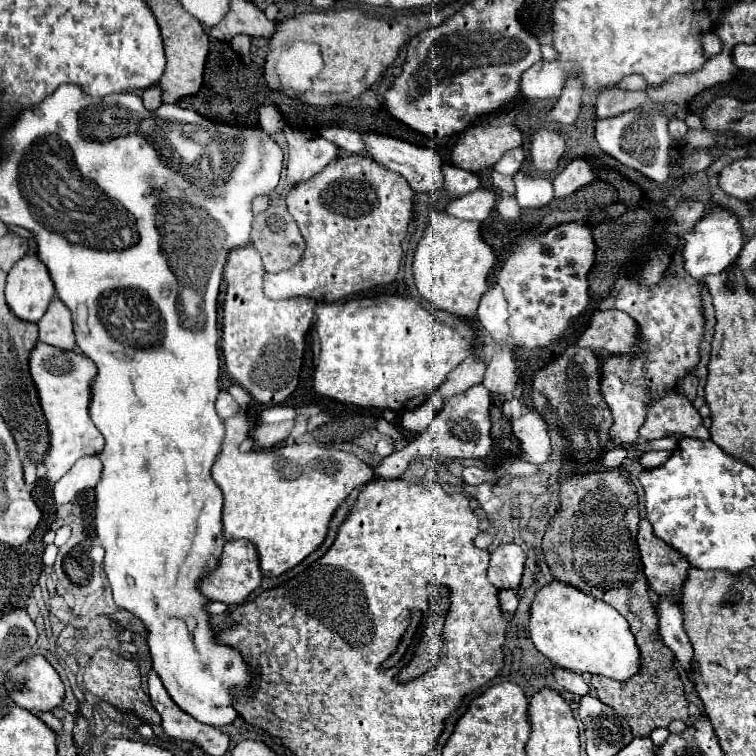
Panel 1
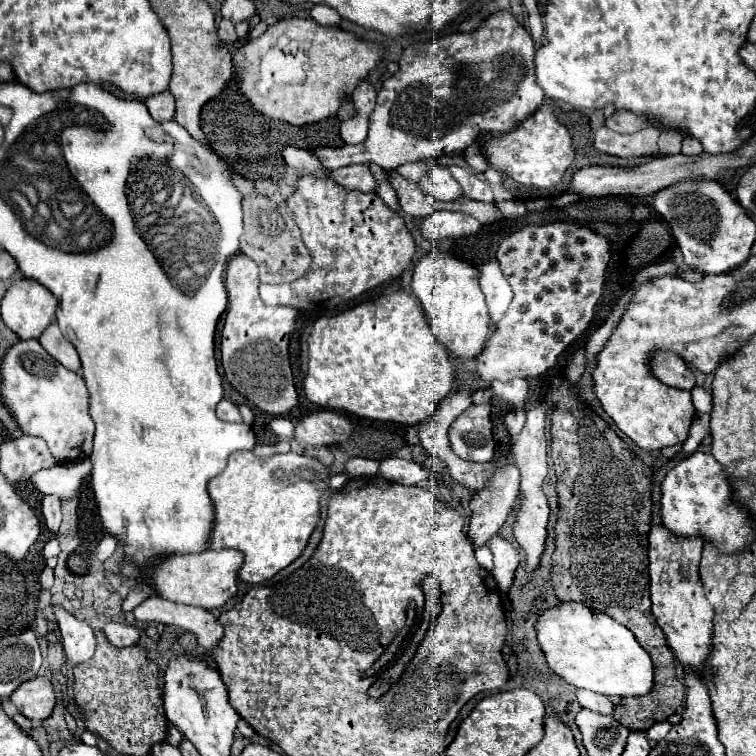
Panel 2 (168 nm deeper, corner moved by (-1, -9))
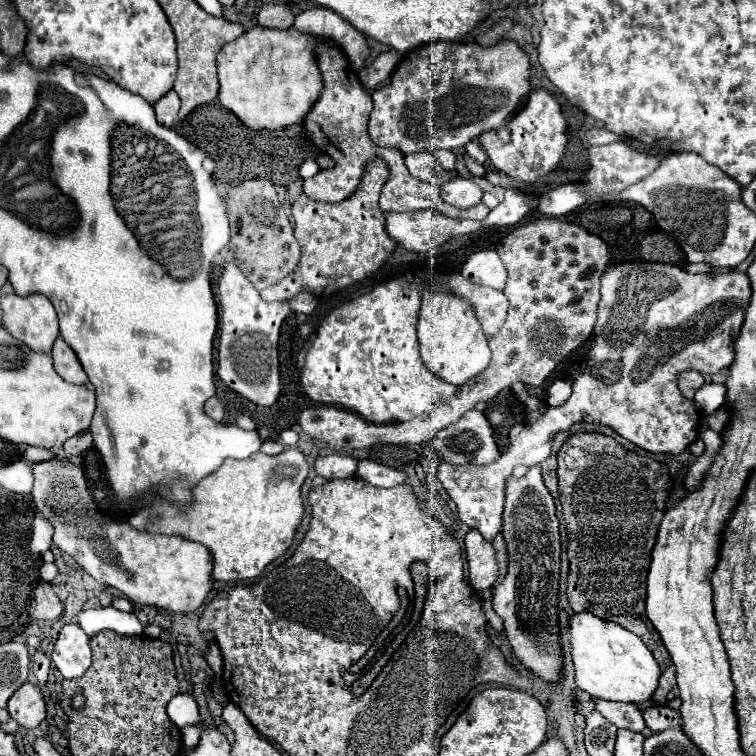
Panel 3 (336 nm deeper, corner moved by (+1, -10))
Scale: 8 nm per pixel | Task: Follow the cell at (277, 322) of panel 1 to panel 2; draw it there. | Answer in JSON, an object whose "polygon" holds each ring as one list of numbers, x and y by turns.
{"polygon":[[234,255,228,261,224,285,228,291,228,309,220,343,224,375,228,383,260,411,284,415,298,403,290,367,290,339,296,331,298,311,262,303,258,295,258,267,246,255]]}

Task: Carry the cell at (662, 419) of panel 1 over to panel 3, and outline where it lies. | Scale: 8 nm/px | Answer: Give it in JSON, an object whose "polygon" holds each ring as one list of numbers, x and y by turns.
{"polygon":[[624,262,608,264,600,282,600,306,598,320,594,326,592,348,588,350,580,370,572,374,572,396,566,404,558,408,548,408,542,418,524,426,524,430,510,442,508,450,502,452,500,460,486,466,452,466,448,462,440,464,440,484,446,494,456,502,458,516,468,528,476,528,486,540,492,540,502,528,504,512,504,484,518,464,534,466,550,456,552,440,558,432,570,430,576,422,604,424,618,432,628,442,652,454,680,454,698,438,700,410,694,402,686,400,678,388,678,374,682,370,702,368,702,374,716,374,730,368,734,362,734,336,738,336,744,310,750,300,750,280,742,272,726,272,718,276,710,274,690,274,680,266,660,264,660,262]]}

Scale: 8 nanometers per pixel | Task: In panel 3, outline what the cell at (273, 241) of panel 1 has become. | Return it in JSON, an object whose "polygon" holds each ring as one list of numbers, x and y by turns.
{"polygon":[[266,178,246,180,240,186,230,188,224,202,230,218,230,242,220,250,220,256,226,262,236,264,256,290,264,290,288,276,300,260,300,246,294,238,292,224,282,210,274,184]]}

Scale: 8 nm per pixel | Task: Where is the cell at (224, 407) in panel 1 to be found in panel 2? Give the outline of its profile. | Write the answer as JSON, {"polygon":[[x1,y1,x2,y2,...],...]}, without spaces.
{"polygon":[[222,399,222,401,218,403,218,409,216,409,216,413,218,413,218,419,222,419,222,421,242,423,242,417,240,417,240,411,238,411,238,407,236,407,232,401,228,401,228,399]]}

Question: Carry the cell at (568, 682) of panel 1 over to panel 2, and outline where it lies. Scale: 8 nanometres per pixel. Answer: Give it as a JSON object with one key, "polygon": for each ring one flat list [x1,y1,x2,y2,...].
{"polygon":[[576,689,576,699,584,709,592,709,592,711,602,713,602,715,612,715,614,713,614,703,600,693,592,693,592,691,586,691,586,689]]}

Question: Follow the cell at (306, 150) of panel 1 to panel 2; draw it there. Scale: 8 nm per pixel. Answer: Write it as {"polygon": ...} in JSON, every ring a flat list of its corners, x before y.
{"polygon":[[494,11,472,33,452,33,432,41,420,41,404,49,400,71,384,81,376,109,370,115,370,131,364,145,318,147,314,157,322,169,340,169,354,163,374,161,382,169,396,169,402,163,434,159,452,151,462,151,484,133,504,135,528,119,544,103,544,93,534,81,534,41,510,11]]}

